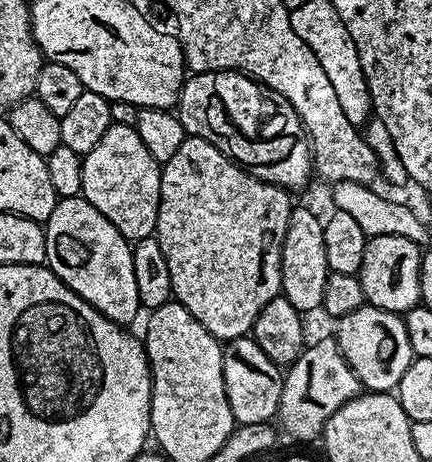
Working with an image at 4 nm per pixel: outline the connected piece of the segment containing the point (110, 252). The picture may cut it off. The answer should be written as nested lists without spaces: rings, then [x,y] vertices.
[[[81,197],[73,199],[59,198],[44,224],[46,232],[45,266],[54,272],[61,283],[68,285],[84,301],[88,301],[104,317],[119,325],[130,325],[140,312],[138,294],[136,293],[136,273],[132,269],[134,256],[131,244],[88,200]]]

